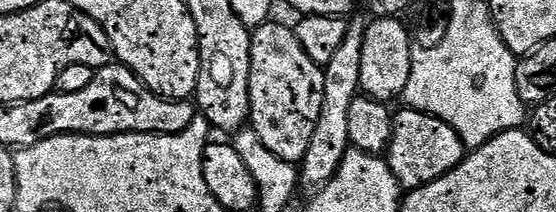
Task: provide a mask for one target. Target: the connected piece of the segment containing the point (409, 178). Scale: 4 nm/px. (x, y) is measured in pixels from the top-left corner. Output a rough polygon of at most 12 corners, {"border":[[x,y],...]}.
{"border":[[412,108],[394,113],[387,161],[418,190],[466,157],[451,124]]}

